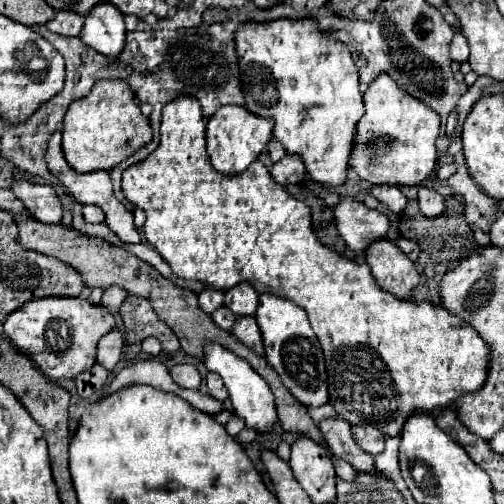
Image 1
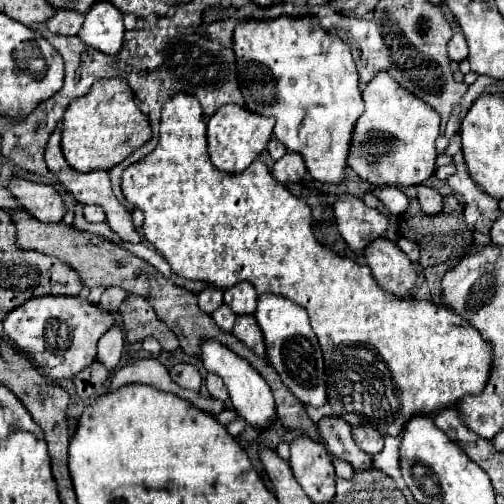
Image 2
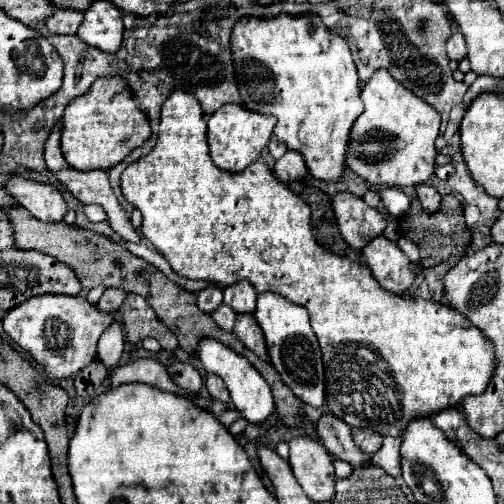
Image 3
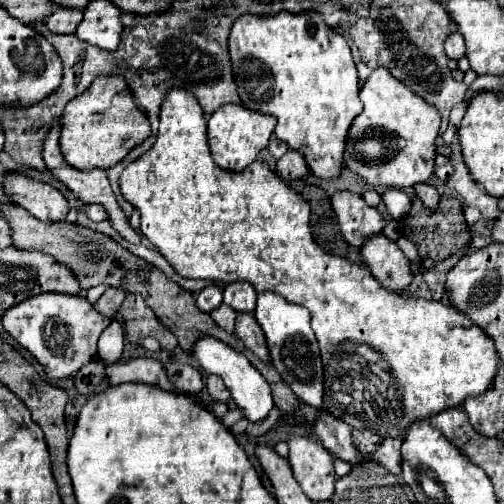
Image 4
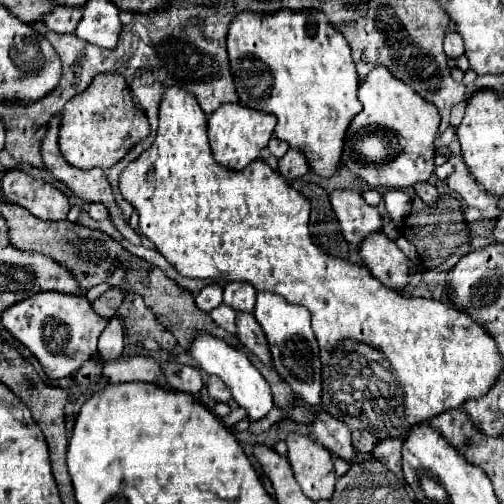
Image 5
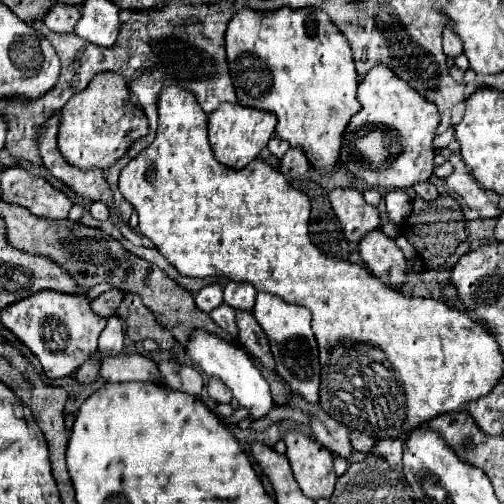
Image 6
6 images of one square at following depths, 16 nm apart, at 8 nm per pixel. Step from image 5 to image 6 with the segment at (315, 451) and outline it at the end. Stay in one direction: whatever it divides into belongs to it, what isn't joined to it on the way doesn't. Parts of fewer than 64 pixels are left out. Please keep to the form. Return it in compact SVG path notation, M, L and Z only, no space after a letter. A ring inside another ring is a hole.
M288 432L284 438L286 446L288 446L288 460L294 472L296 482L300 484L302 492L312 498L312 500L320 500L320 498L330 498L334 492L334 484L336 484L336 474L334 474L334 454L330 450L326 450L322 444L318 444L316 440L312 440L310 436L304 436L300 432Z

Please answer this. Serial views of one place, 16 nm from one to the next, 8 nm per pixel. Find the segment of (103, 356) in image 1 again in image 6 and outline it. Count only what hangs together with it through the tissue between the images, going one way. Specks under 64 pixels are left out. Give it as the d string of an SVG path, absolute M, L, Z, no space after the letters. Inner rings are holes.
M116 316L108 318L106 328L100 334L98 340L98 352L102 356L118 356L122 352L122 344L124 342L124 332L122 332L122 324Z

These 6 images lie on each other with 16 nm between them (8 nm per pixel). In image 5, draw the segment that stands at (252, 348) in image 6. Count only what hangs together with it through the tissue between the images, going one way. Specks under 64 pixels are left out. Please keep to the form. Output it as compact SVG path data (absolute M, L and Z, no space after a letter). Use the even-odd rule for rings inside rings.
M238 312L238 314L236 314L236 336L238 336L240 342L242 342L250 352L254 352L264 364L272 366L272 356L270 356L270 350L268 350L266 336L264 336L260 324L256 322L254 314L248 314L248 312Z

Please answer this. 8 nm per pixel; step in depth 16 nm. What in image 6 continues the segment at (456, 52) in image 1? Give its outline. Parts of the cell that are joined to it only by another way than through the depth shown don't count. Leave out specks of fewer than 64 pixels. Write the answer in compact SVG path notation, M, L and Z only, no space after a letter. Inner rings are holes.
M446 28L444 30L444 54L448 58L456 58L462 52L464 52L464 46L462 46L460 36L456 36L456 32L452 28Z

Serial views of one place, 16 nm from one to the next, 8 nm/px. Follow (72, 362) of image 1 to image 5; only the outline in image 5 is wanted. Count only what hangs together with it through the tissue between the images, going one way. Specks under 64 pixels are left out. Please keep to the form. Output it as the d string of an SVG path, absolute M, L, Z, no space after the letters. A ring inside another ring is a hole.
M40 292L30 296L30 300L22 300L20 304L4 310L2 324L24 348L38 358L46 376L58 380L78 372L80 366L96 354L96 342L100 332L108 326L108 318L96 314L90 306L92 304L78 294Z

